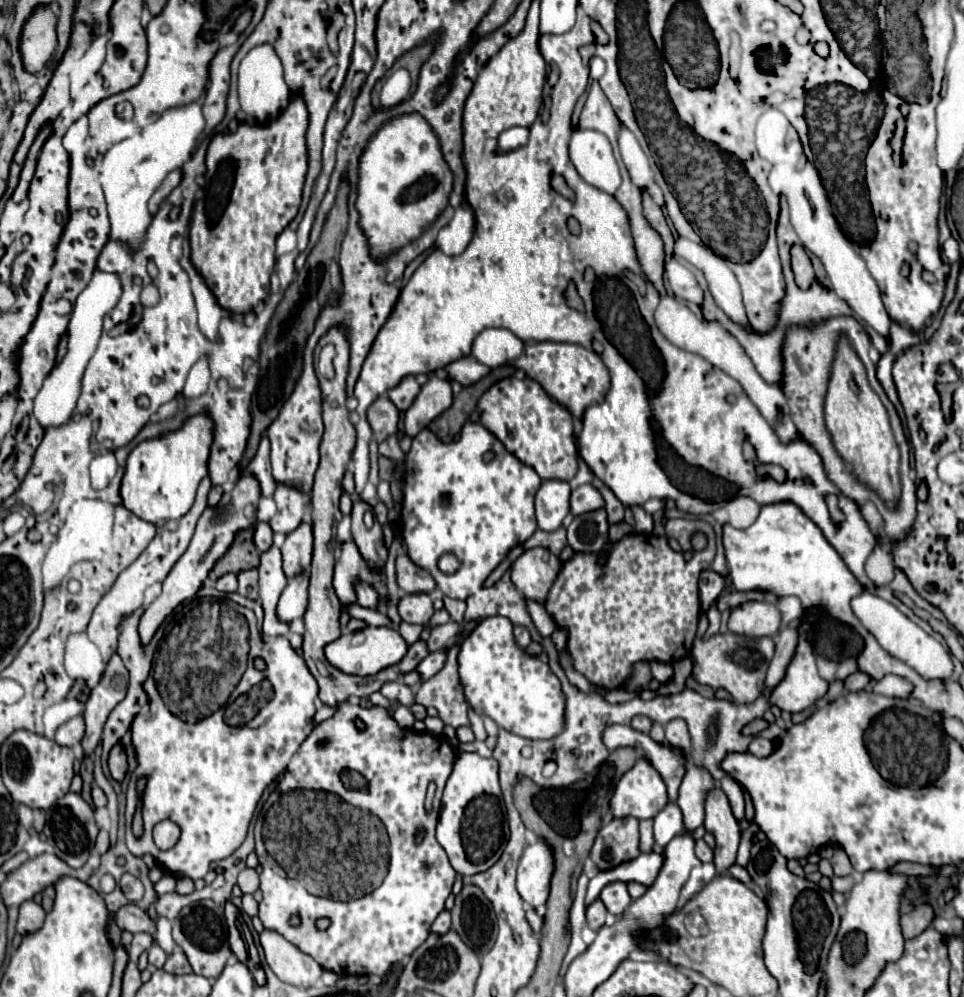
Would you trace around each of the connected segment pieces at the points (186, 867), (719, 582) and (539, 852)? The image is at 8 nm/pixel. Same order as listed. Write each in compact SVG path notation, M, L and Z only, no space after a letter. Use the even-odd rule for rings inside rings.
M236 603L234 609L242 613L250 625L250 657L248 669L228 701L248 693L256 681L270 679L274 685L274 699L252 719L252 723L264 725L230 727L226 725L222 711L194 725L184 723L164 705L153 671L144 683L150 697L150 711L146 715L138 715L132 723L132 741L138 755L138 767L130 777L126 793L126 845L136 857L146 853L154 855L160 867L174 873L174 877L200 879L208 873L208 865L212 861L226 859L242 845L264 789L286 771L288 761L314 727L318 685L304 659L282 637L276 639L274 645L264 643L256 629L254 613ZM254 659L262 659L266 669L256 669ZM140 777L146 777L142 795L136 791L136 781ZM138 799L142 801L144 819L142 837L134 837L132 833L132 817L138 807ZM164 819L174 821L182 831L178 843L168 851L160 851L152 841L154 825Z
M704 569L704 573L700 573L702 611L708 611L708 607L720 597L722 589L724 589L724 579L714 569Z
M538 839L536 843L528 845L518 865L516 889L520 897L534 909L544 905L548 899L552 871L554 871L554 857L550 845L544 839Z

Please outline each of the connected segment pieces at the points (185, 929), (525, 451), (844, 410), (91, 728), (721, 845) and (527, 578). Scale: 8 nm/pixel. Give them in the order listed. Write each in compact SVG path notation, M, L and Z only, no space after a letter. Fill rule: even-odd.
M206 901L192 903L192 905L188 905L180 911L180 915L176 917L176 921L172 925L172 937L182 947L182 951L186 953L186 957L192 965L192 971L196 975L216 979L222 973L232 951L230 951L230 945L228 945L228 931L226 931L224 917L218 915L212 907L208 907L204 903Z
M508 377L494 383L478 403L480 423L494 433L522 463L536 469L540 479L570 481L578 471L578 449L570 411L554 401L534 379Z
M844 335L838 339L836 355L832 361L832 371L830 371L826 399L824 399L824 419L842 459L852 465L852 471L868 487L872 487L890 507L894 507L896 495L900 495L898 445L894 441L886 409L878 399L878 395L872 391L866 379L866 369ZM850 381L856 381L858 393L850 389Z
M114 653L106 665L106 671L104 671L100 683L96 685L96 689L92 689L90 699L86 703L86 711L84 711L86 735L82 739L84 755L94 753L96 745L100 743L106 717L116 707L116 703L120 703L124 699L126 689L128 689L128 669L124 667L122 659Z
M720 787L708 793L706 797L706 831L714 833L716 849L714 849L714 867L716 873L728 871L736 863L736 851L740 843L740 827L734 819L728 799Z
M544 547L524 551L512 565L512 583L518 591L536 603L544 603L548 591L562 569L560 559Z

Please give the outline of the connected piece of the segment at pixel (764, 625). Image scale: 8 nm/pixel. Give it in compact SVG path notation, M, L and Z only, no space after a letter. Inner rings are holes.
M748 601L732 609L728 619L728 629L738 635L748 637L772 637L778 633L782 623L782 613L776 605L768 601Z

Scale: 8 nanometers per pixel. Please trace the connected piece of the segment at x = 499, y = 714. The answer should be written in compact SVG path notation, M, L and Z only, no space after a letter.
M486 617L460 645L458 677L466 703L478 713L494 719L498 727L526 739L552 739L564 729L564 693L548 663L528 655L514 639L508 617Z

